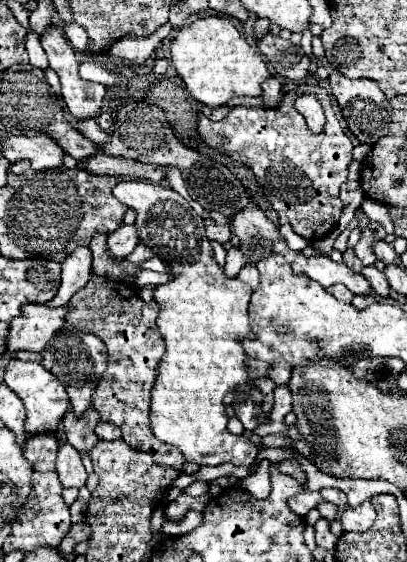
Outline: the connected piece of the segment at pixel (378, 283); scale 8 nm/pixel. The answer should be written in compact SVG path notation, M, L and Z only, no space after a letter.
M368 265L368 267L364 267L364 269L362 269L362 275L370 281L372 289L376 291L376 295L382 295L382 297L388 295L388 291L390 291L388 281L386 281L384 273L382 273L376 265Z

